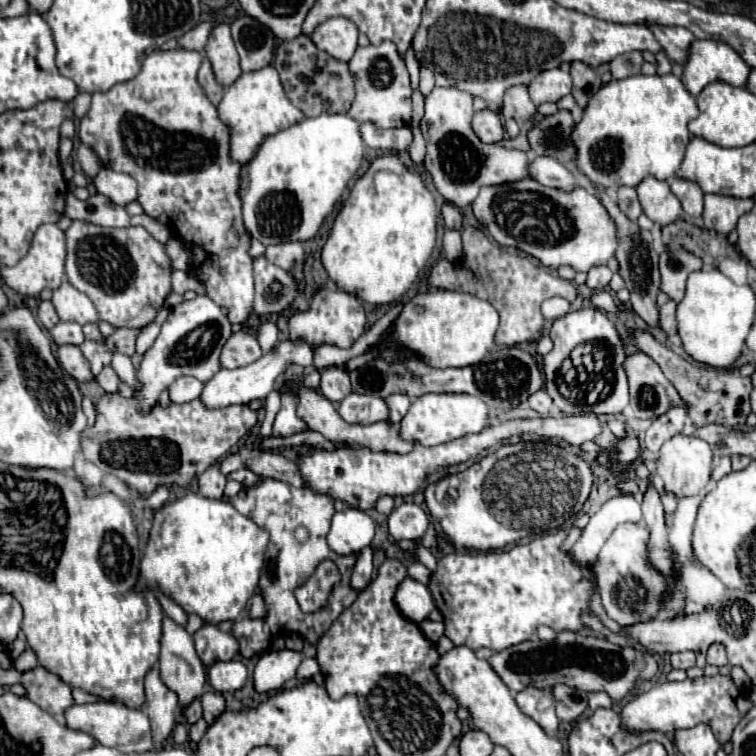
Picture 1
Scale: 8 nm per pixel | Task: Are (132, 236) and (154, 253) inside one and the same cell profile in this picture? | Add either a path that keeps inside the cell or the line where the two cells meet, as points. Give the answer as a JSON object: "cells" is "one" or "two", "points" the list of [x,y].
{"cells":"one","points":[[144,246]]}

